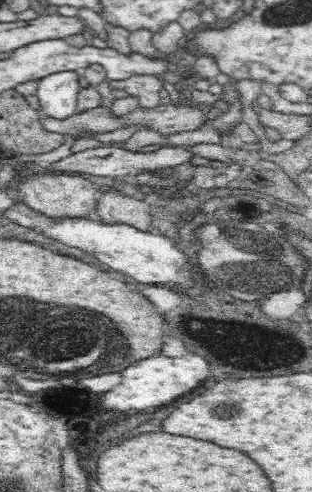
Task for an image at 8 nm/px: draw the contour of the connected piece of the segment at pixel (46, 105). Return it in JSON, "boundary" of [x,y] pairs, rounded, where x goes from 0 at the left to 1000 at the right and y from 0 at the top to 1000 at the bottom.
{"boundary":[[[199,144],[115,163],[112,193],[135,236],[212,242],[244,230],[253,152],[244,144]]]}

